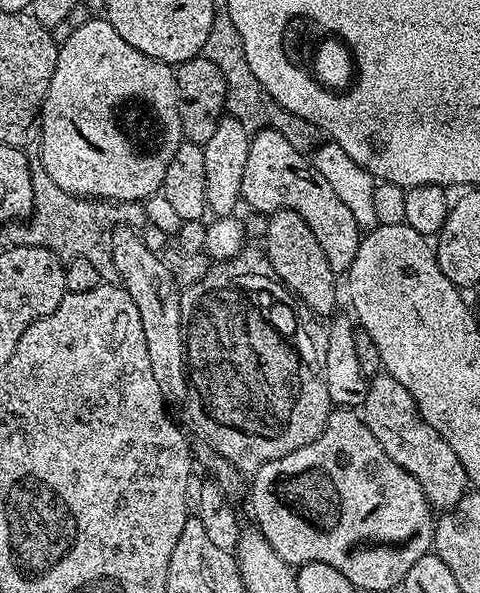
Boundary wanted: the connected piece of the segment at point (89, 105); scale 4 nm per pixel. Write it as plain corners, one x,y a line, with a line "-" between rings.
93,16
85,24
81,24
81,28
71,30
68,35
64,42
62,39
59,46
57,68
53,68
53,80
49,80
49,88
43,98
41,149
45,160
45,172
49,172
49,176
53,176
53,184
65,188
65,192
75,194
79,198
91,200
108,198
111,202
142,203
152,194
162,191
165,172
169,169
169,160
173,160
173,152
177,152
177,148
185,141
179,115
179,89
174,69
168,63
158,62
155,58
145,56
145,52
137,52
137,48
133,48
133,44
125,44
125,40
121,40
117,28
113,28
113,24
103,16

